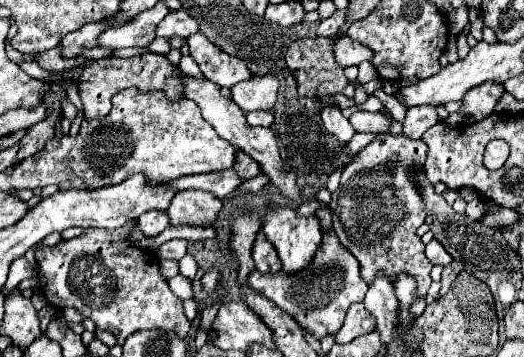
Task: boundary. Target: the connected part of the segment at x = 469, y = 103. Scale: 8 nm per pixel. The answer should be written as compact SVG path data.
M486 83L486 85L478 85L478 87L470 89L466 93L466 97L462 99L462 109L458 113L450 114L444 123L448 127L459 127L464 115L472 115L476 121L480 121L482 117L486 117L488 113L494 111L494 105L500 99L502 91L504 91L504 87L494 85L494 83Z

